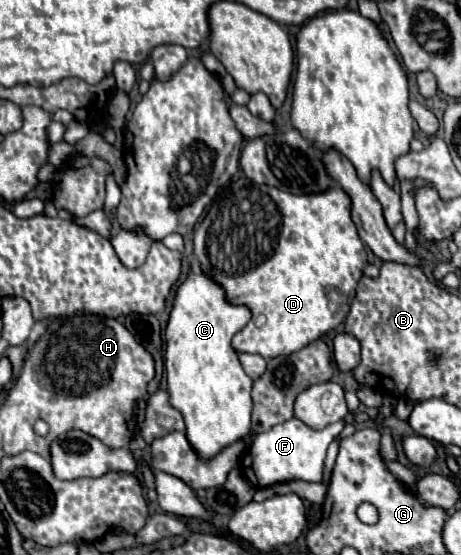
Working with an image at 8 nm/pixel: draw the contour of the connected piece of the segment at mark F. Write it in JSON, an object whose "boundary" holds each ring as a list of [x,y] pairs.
{"boundary":[[[292,418],[288,422],[276,424],[270,430],[256,436],[250,450],[244,455],[244,477],[258,486],[266,488],[278,482],[290,480],[306,480],[306,482],[320,482],[324,470],[324,458],[328,444],[342,432],[346,422],[336,422],[326,426],[324,430],[312,430],[302,420]]]}

